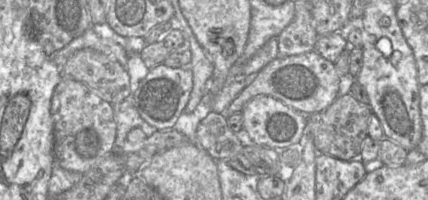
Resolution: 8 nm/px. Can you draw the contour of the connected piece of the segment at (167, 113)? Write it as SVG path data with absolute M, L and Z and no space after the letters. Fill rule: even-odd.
M158 65L151 68L132 92L132 104L141 118L149 125L159 129L172 129L178 117L184 112L193 88L192 70L188 68L170 68Z

